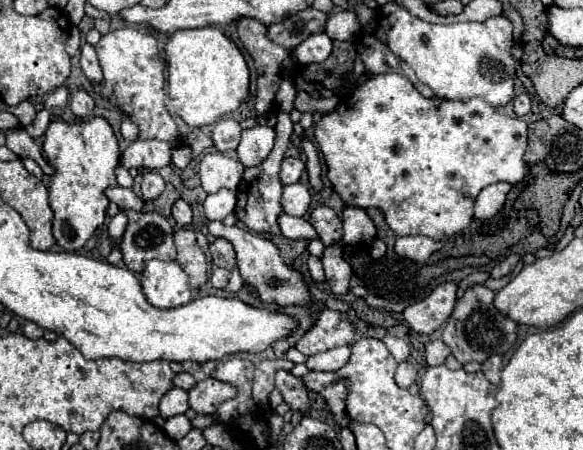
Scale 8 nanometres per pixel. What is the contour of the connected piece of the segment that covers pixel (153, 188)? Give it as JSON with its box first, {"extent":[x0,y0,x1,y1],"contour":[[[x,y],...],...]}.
{"extent":[142,169,164,201],"contour":[[[148,169],[142,173],[142,199],[150,201],[156,199],[164,191],[164,179],[158,175],[158,171]]]}

